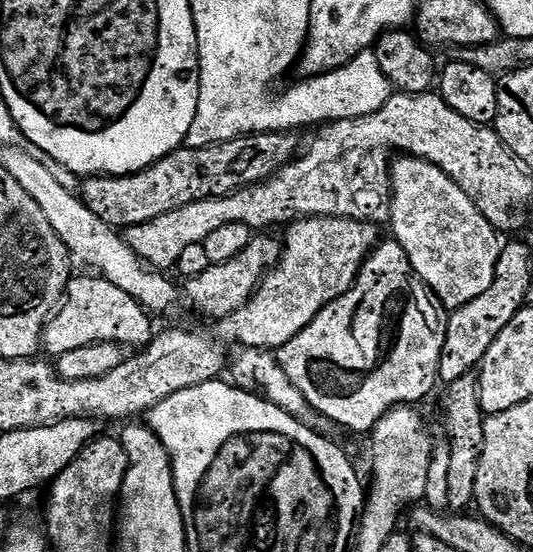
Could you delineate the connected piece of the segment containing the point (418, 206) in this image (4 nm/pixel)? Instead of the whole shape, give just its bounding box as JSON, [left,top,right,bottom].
[389,156,503,312]

